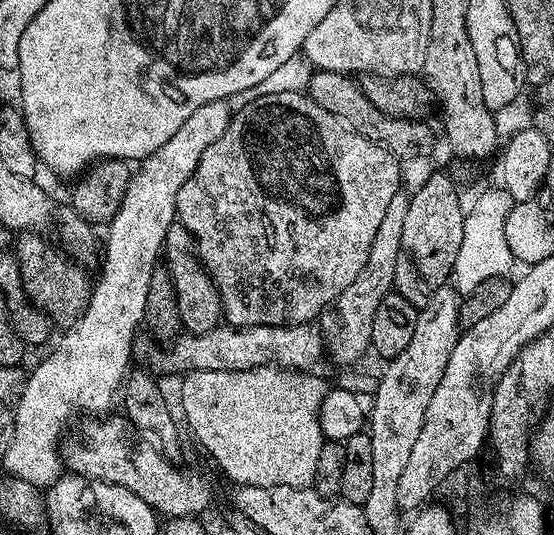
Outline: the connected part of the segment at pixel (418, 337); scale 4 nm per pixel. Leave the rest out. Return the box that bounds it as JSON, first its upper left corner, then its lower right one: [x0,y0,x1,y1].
[385,286,460,402]

